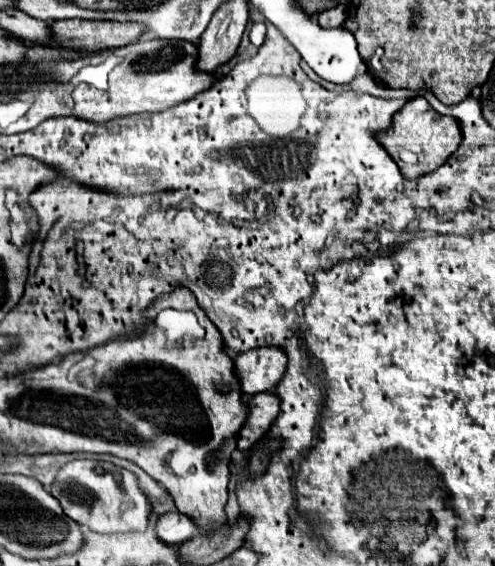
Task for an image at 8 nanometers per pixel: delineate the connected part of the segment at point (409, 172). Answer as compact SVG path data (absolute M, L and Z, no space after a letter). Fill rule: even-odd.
M423 97L409 99L395 115L391 121L391 127L383 133L377 135L379 143L383 149L391 155L391 159L397 163L401 175L405 179L417 179L421 175L427 175L441 167L449 155L459 147L461 135L459 135L459 125L451 117L443 117L433 107L427 103Z

